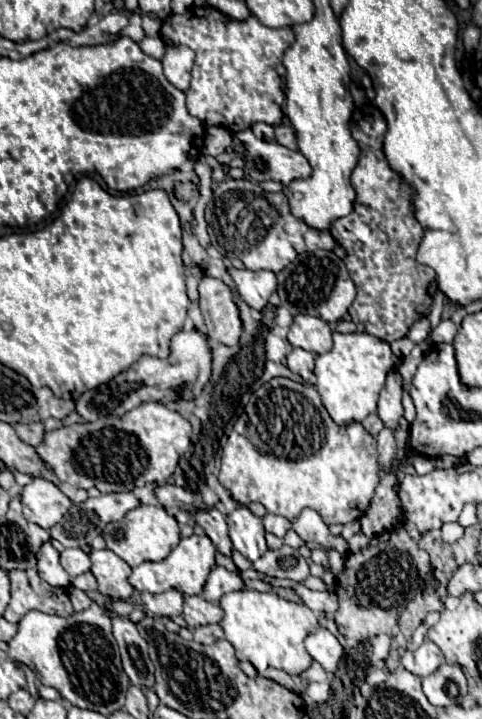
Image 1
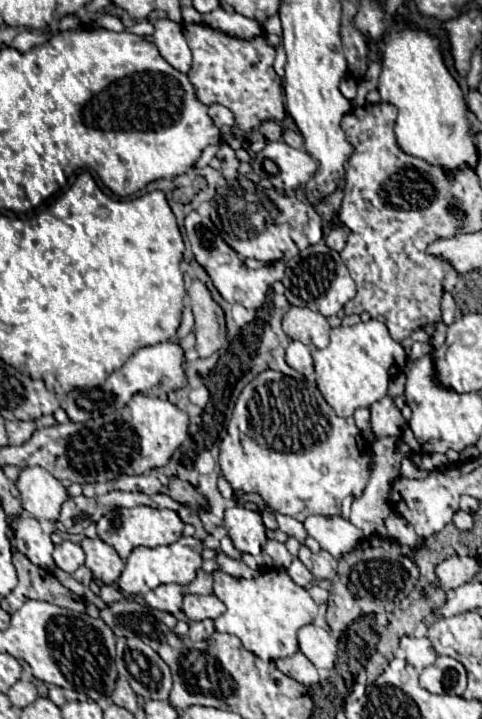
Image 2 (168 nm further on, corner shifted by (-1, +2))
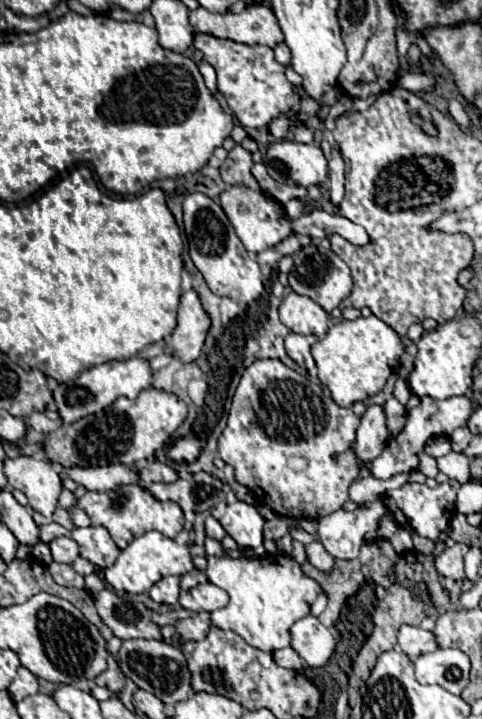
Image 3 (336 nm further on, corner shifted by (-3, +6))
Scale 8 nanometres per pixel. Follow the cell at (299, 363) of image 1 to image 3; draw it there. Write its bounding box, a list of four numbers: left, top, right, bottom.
[286,332,316,378]

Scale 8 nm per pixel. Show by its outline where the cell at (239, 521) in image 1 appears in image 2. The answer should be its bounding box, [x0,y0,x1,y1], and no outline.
[224,506,266,556]

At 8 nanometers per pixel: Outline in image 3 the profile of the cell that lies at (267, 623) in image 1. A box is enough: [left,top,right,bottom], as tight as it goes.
[206,554,322,652]

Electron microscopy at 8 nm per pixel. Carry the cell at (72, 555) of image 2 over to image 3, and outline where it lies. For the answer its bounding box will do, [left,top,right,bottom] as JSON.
[48,536,80,564]

